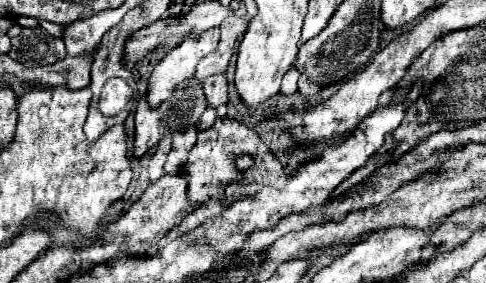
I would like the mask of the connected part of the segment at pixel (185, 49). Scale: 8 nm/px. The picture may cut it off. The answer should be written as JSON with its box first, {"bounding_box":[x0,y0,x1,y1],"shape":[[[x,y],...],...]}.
{"bounding_box":[146,28,220,108],"shape":[[[210,28],[202,38],[184,38],[182,44],[172,48],[156,66],[148,80],[148,96],[146,102],[150,108],[158,108],[166,102],[176,86],[194,78],[196,64],[210,54],[220,42],[220,28]]]}

